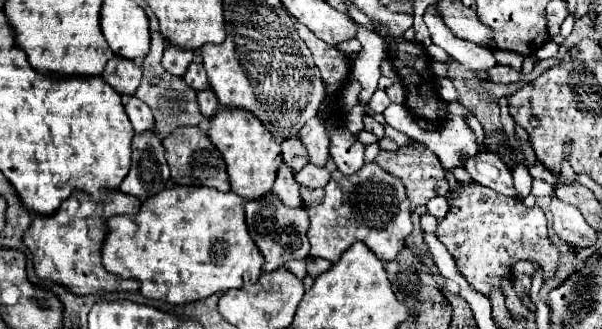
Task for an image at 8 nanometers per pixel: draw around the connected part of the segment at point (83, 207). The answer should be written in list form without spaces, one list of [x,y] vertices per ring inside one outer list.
[[[75,191],[55,215],[41,217],[35,215],[31,227],[27,229],[23,243],[33,255],[35,273],[39,279],[47,279],[67,287],[73,295],[95,295],[95,293],[117,293],[117,291],[139,291],[135,279],[121,279],[105,271],[101,263],[101,245],[107,235],[107,221],[113,215],[133,215],[141,207],[139,199],[117,191],[113,197],[107,197],[103,203],[93,203],[87,193]]]

